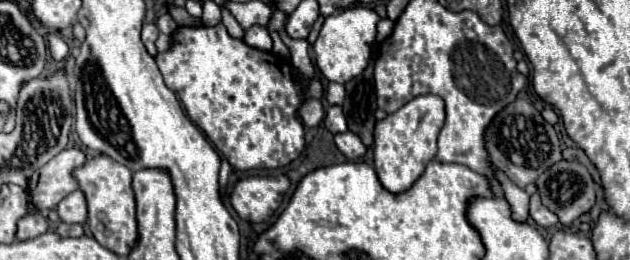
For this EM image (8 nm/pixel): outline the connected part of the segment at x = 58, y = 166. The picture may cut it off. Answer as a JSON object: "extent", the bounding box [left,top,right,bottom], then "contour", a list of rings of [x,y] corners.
{"extent":[30,148,86,214],"contour":[[[66,148],[60,154],[56,154],[50,162],[46,162],[46,166],[42,166],[38,170],[36,192],[30,196],[32,196],[32,204],[42,214],[56,208],[62,198],[66,198],[70,192],[78,190],[78,184],[70,172],[76,166],[80,166],[84,160],[86,160],[86,156],[80,148]]]}

